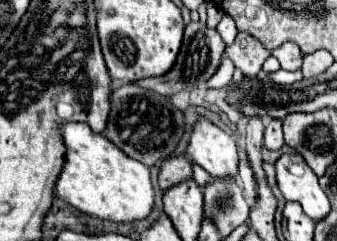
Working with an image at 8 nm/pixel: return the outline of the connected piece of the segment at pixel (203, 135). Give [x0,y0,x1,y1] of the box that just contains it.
[185,117,237,177]

